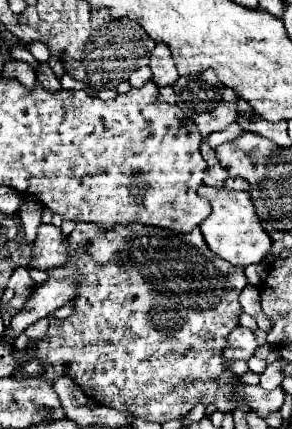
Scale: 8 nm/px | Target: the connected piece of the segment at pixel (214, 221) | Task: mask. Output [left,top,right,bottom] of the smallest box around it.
[198,185,272,267]

